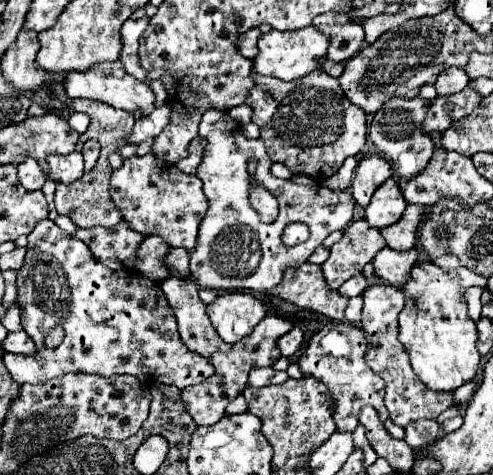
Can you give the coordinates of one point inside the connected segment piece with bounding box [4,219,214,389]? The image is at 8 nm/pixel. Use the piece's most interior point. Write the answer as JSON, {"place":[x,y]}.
{"place":[105,313]}

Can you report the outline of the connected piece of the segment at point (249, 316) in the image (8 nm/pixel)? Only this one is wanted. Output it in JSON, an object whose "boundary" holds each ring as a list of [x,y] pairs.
{"boundary":[[[240,291],[218,295],[214,303],[206,305],[206,313],[216,333],[226,343],[238,343],[242,337],[250,335],[266,315],[264,305],[256,297]]]}

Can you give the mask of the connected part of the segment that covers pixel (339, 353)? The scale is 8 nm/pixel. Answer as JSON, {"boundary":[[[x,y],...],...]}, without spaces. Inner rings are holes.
{"boundary":[[[328,323],[310,339],[308,347],[298,359],[298,365],[304,375],[320,379],[330,389],[336,401],[334,421],[340,431],[356,429],[358,415],[364,405],[372,405],[380,413],[380,421],[388,419],[388,411],[384,407],[384,381],[366,365],[366,347],[366,333],[362,329],[354,327],[352,323]]]}

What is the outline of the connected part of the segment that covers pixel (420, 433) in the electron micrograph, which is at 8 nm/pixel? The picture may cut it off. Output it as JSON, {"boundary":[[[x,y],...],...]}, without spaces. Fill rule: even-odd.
{"boundary":[[[432,419],[414,421],[406,427],[406,443],[410,443],[410,447],[414,447],[414,449],[420,449],[420,447],[432,443],[438,437],[438,431],[440,431],[440,425]]]}

